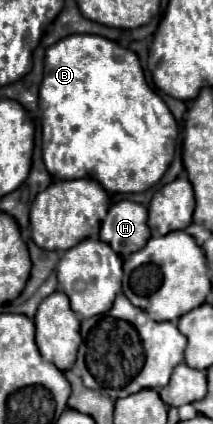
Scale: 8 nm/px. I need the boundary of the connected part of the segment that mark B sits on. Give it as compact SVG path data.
M72 34L68 38L62 38L54 46L50 46L46 50L46 58L44 58L44 78L40 84L40 96L38 98L40 98L40 110L42 110L42 156L44 156L44 164L46 164L48 172L54 178L60 178L60 180L92 178L92 180L100 182L104 186L104 190L108 190L108 192L120 192L120 194L144 192L144 190L152 188L164 176L166 168L170 166L170 162L174 158L178 126L176 126L172 112L168 110L164 100L146 84L138 56L130 48L124 48L124 46L120 46L108 38L94 36L94 34Z

